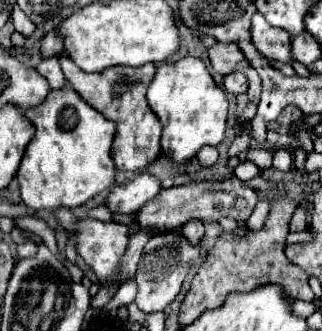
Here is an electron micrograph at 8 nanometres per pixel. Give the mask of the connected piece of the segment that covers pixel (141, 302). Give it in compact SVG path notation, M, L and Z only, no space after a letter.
M170 231L170 233L162 233L154 239L148 241L148 245L144 247L144 253L140 257L138 263L138 271L134 275L136 283L138 283L138 295L136 295L136 305L144 311L144 313L156 313L156 311L164 311L164 307L168 303L172 303L176 299L176 295L182 289L182 283L186 279L186 275L198 267L202 263L202 259L206 259L206 251L196 243L186 241L186 237L182 237L180 231Z

